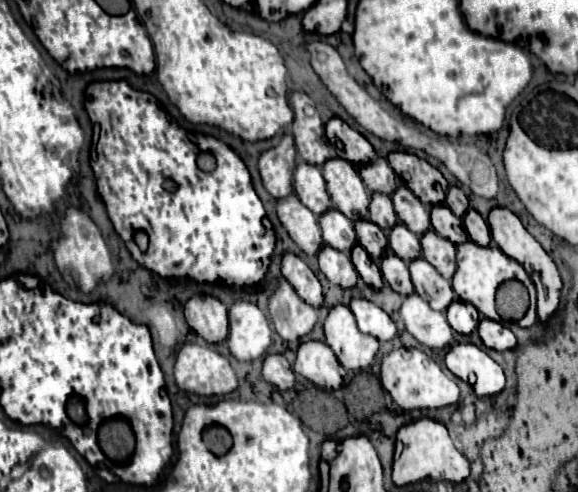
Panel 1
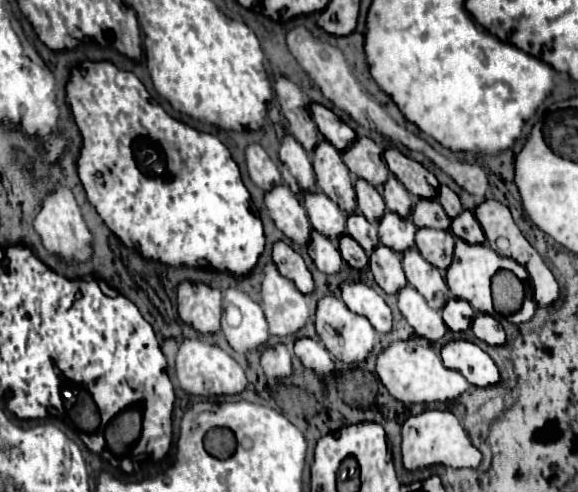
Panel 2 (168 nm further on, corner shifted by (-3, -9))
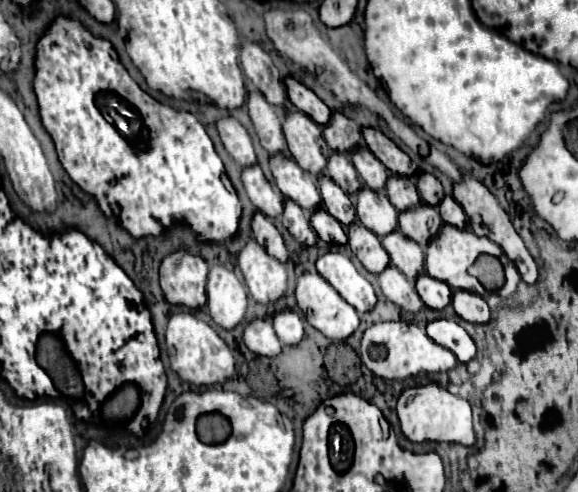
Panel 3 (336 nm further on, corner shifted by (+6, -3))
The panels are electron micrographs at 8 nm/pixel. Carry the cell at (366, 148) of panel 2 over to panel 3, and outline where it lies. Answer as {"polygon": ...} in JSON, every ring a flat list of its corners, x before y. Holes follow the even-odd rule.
{"polygon":[[333,111,331,121,323,125,323,137,333,151,351,151,353,147,361,147,361,127,345,117,341,111]]}

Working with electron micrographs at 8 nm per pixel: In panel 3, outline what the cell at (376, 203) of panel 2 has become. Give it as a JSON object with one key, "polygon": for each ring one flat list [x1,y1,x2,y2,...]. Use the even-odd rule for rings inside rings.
{"polygon":[[331,151,327,157,327,175,341,185,343,191,347,191,351,197,355,197,359,193,359,177,355,167,349,161,347,153,341,151]]}

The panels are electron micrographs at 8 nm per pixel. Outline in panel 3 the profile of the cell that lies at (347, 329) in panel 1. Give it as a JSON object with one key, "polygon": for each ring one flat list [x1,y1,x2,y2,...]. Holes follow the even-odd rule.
{"polygon":[[303,273,297,279,297,287,295,287,295,297,297,297,297,305,301,307,301,311,305,313,307,321,319,329,325,337,333,339,333,341,343,341,349,335,355,333,355,329,359,327,359,315,355,311,355,307,351,307,319,273]]}

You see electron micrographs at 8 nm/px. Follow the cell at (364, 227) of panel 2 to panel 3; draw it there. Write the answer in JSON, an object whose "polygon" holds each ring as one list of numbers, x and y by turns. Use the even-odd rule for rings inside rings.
{"polygon":[[319,175,319,191,321,191,321,199,323,199,323,207,343,225,351,225,357,217,355,217,355,205,349,197,347,191,343,191,341,187,337,187,337,183,333,183,333,179,329,179,329,175]]}

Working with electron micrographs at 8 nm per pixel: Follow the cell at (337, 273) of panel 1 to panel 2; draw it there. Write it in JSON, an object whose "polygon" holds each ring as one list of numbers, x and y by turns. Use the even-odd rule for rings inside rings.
{"polygon":[[312,231,308,253,310,253,314,265,318,267,318,271,328,273,328,275,334,275,334,273,340,273,342,271,342,255,340,255,340,249,328,237]]}

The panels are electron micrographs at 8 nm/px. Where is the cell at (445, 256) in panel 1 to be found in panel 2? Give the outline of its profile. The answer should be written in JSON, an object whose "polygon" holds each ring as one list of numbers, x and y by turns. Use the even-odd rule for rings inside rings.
{"polygon":[[418,229,416,231,416,247,430,265,446,271,450,267,454,255,456,237,450,231,436,229]]}

